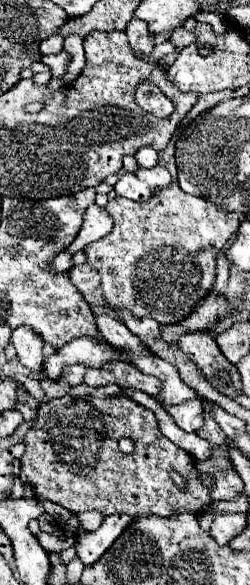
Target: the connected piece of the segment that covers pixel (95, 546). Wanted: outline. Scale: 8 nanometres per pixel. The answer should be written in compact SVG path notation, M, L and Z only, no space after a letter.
M112 514L106 516L104 524L96 532L86 532L84 536L76 536L76 546L78 546L78 558L86 564L92 566L100 556L114 544L114 540L134 522L132 516L128 514Z

